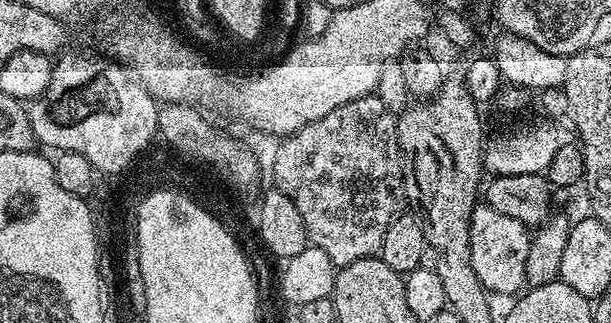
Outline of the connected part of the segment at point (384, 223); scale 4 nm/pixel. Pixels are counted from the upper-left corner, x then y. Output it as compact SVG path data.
M376 94L346 102L338 106L338 110L330 110L326 118L318 118L318 158L314 160L314 166L306 170L292 170L290 174L288 170L282 170L282 176L274 181L274 187L298 206L302 222L306 222L311 247L323 250L337 269L377 255L390 222L398 214L396 196L398 200L404 195L404 166L396 141L396 116L383 106Z

